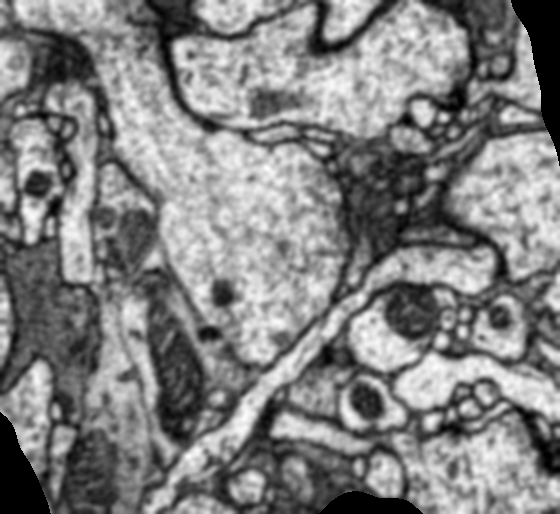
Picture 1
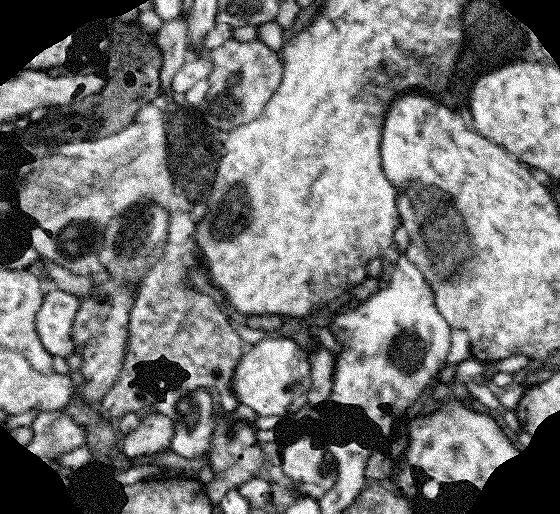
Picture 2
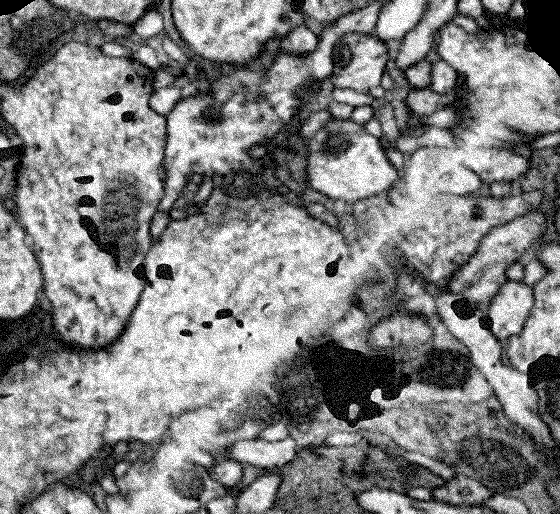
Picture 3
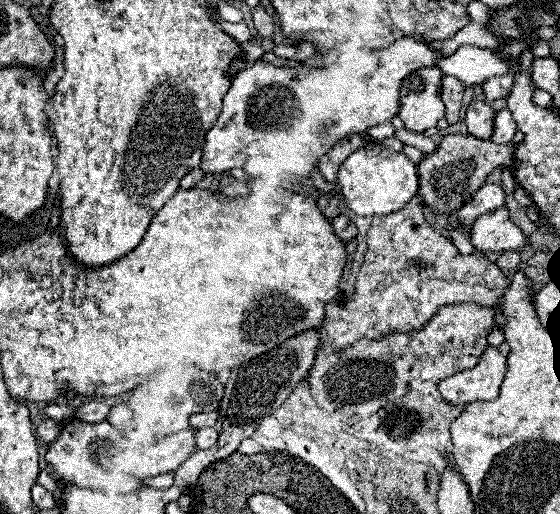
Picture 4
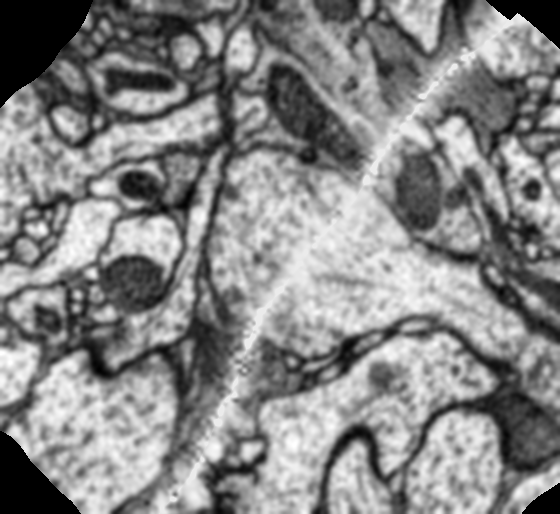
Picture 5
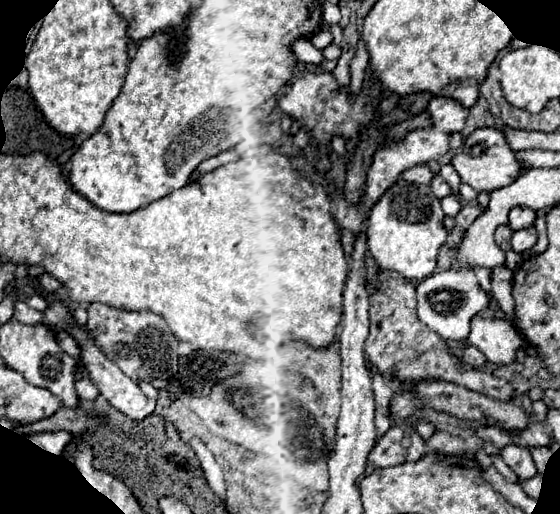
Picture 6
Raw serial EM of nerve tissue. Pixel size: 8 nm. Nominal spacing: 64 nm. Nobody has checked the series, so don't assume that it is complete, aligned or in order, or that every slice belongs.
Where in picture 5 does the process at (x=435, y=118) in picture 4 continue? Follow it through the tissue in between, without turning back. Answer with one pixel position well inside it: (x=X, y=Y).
(x=44, y=312)

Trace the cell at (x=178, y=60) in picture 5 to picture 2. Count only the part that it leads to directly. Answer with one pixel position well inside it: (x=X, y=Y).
(x=54, y=320)

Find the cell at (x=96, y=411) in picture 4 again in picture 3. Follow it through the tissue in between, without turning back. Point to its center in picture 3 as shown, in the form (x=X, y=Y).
(x=141, y=471)

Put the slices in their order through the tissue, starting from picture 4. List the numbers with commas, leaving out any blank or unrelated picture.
4, 2, 3, 6, 1, 5

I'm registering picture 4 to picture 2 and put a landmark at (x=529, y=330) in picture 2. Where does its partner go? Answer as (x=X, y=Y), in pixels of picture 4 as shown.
(x=174, y=26)

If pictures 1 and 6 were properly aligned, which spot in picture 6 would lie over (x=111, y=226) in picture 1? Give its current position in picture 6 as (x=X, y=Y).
(x=133, y=353)

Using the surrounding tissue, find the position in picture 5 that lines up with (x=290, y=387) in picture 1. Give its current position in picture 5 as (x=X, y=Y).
(x=202, y=155)

